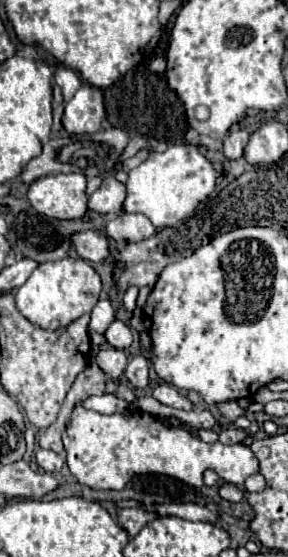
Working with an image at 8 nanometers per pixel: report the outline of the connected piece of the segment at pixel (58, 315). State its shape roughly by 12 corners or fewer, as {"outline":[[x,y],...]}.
{"outline":[[84,259],[40,263],[16,289],[36,327],[68,327],[98,303]]}

